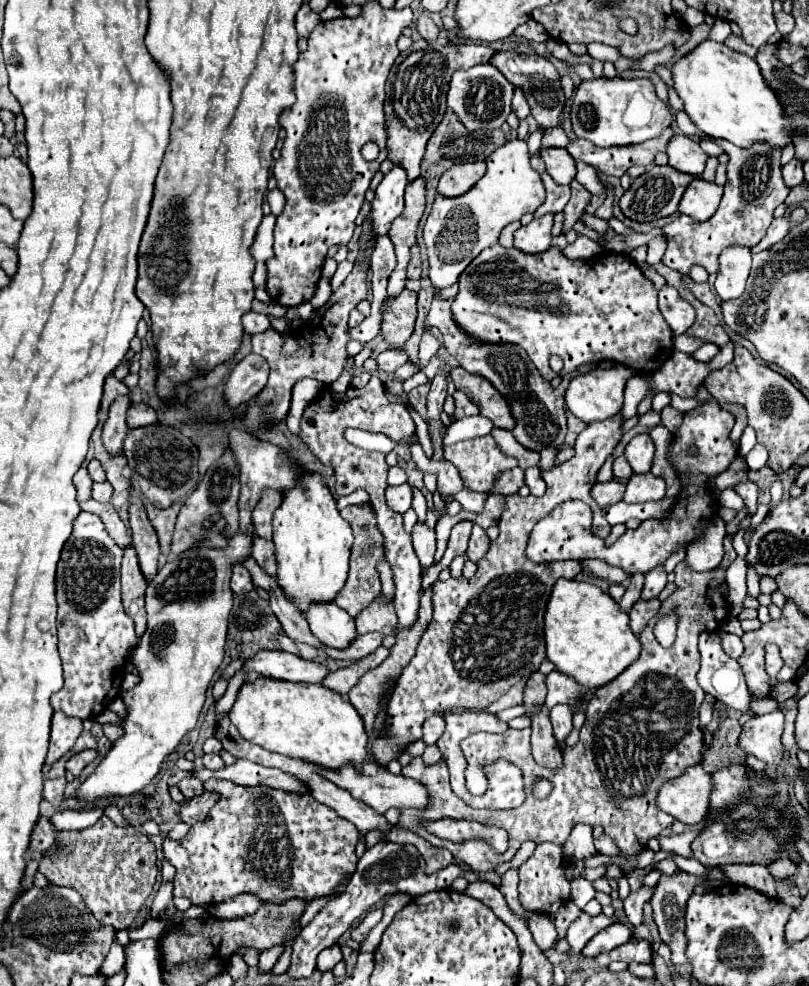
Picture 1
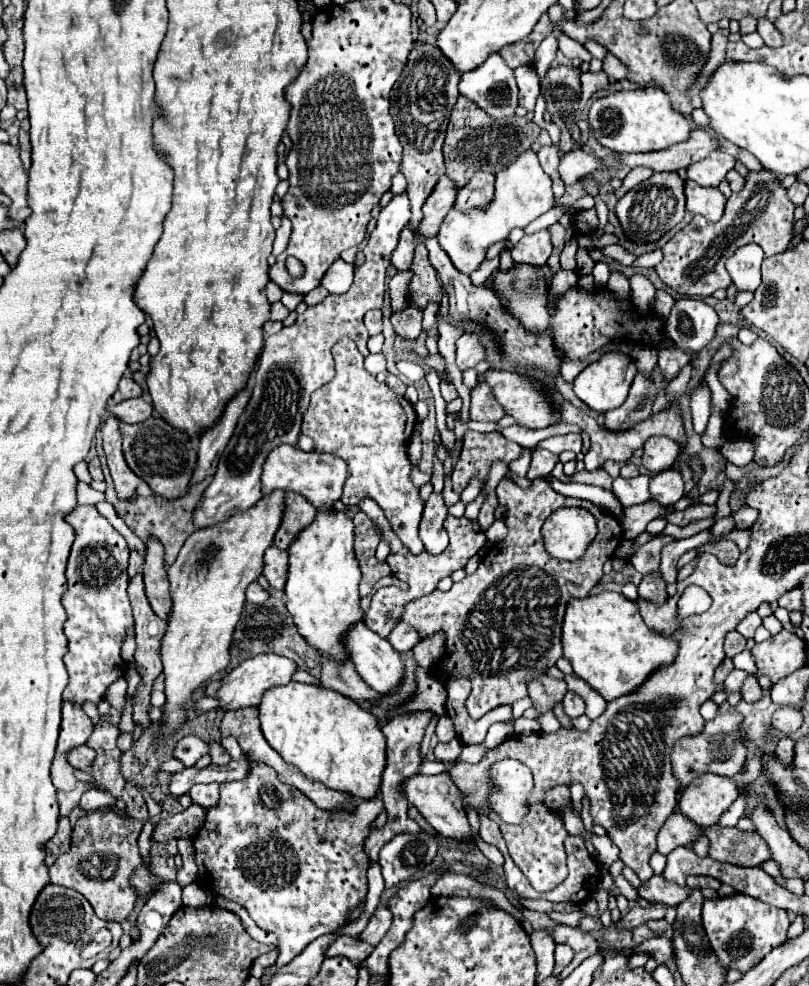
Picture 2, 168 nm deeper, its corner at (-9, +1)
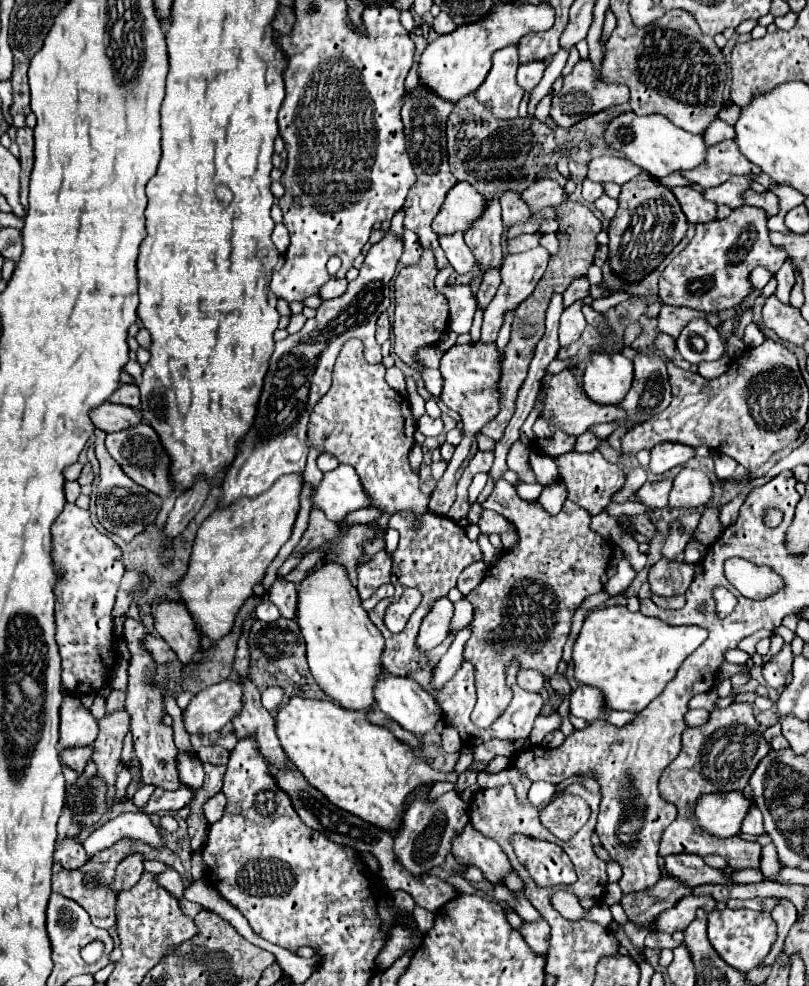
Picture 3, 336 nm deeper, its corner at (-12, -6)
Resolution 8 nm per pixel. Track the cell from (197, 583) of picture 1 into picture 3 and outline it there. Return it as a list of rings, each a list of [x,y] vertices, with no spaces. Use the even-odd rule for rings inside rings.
[[[301,474],[281,476],[269,492],[253,500],[237,500],[233,508],[215,510],[199,526],[189,570],[177,590],[205,638],[219,640],[231,630],[237,610],[253,594],[253,586],[263,580],[267,566],[289,540],[299,510],[301,486]]]

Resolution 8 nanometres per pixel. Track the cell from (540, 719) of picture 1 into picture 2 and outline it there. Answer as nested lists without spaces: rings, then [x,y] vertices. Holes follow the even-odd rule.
[[[542,675],[534,681],[528,683],[528,695],[534,701],[534,709],[538,709],[540,713],[552,711],[556,703],[562,701],[564,693],[566,693],[566,683],[552,679],[548,675]]]

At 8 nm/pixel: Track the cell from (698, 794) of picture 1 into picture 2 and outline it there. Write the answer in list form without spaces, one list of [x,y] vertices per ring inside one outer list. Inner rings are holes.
[[[704,773],[696,777],[688,789],[682,789],[678,811],[700,827],[710,827],[740,797],[730,777]]]

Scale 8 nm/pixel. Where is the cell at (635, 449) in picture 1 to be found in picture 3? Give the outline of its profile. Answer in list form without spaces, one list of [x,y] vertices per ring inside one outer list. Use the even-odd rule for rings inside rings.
[[[673,442],[657,444],[651,450],[649,468],[653,474],[663,474],[679,464],[685,464],[693,456],[695,456],[695,448],[689,448],[687,444],[673,444]]]

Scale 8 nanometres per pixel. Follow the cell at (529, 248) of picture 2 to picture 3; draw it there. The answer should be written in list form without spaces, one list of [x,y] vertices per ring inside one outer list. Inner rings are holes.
[[[541,246],[521,252],[521,254],[513,254],[513,256],[505,256],[503,266],[501,266],[501,286],[497,288],[495,298],[491,300],[491,304],[485,308],[485,320],[483,320],[483,328],[481,328],[481,342],[495,342],[499,328],[503,326],[503,318],[507,312],[515,310],[525,298],[529,298],[529,294],[533,292],[533,288],[537,286],[537,282],[541,280],[545,268],[549,262],[549,252]]]

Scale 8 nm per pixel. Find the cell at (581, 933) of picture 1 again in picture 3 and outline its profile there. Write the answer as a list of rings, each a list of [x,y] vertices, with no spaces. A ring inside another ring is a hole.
[[[685,896],[683,900],[679,900],[677,906],[669,908],[663,912],[663,916],[657,918],[657,930],[659,932],[677,932],[677,930],[685,930],[697,916],[697,908],[703,908],[705,912],[713,912],[717,906],[717,902],[711,896]]]

